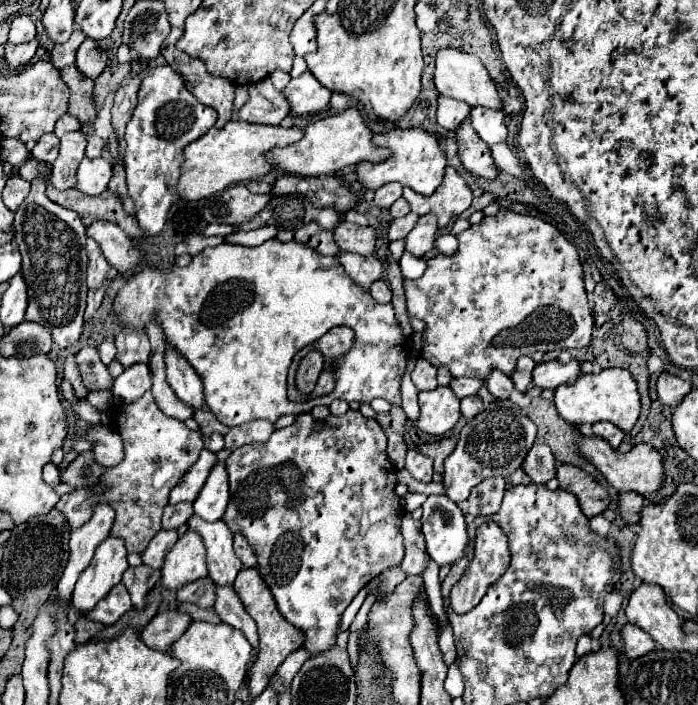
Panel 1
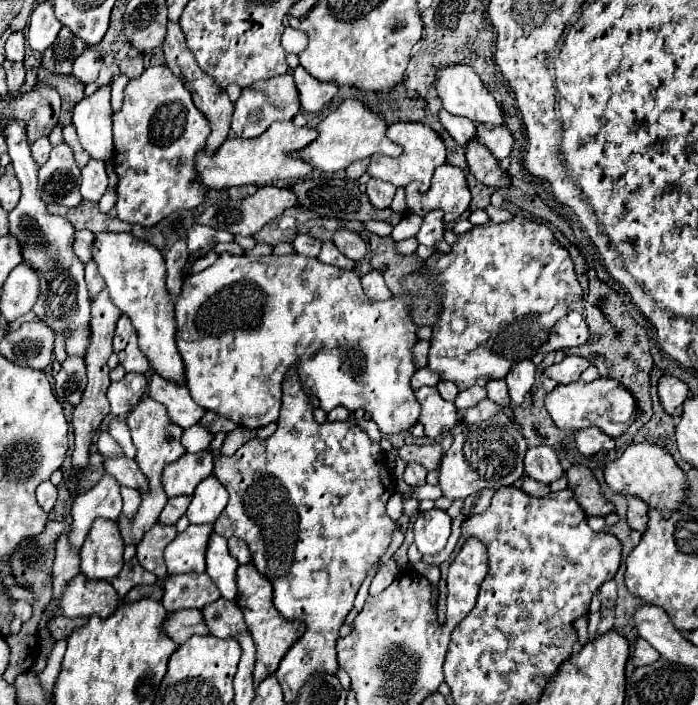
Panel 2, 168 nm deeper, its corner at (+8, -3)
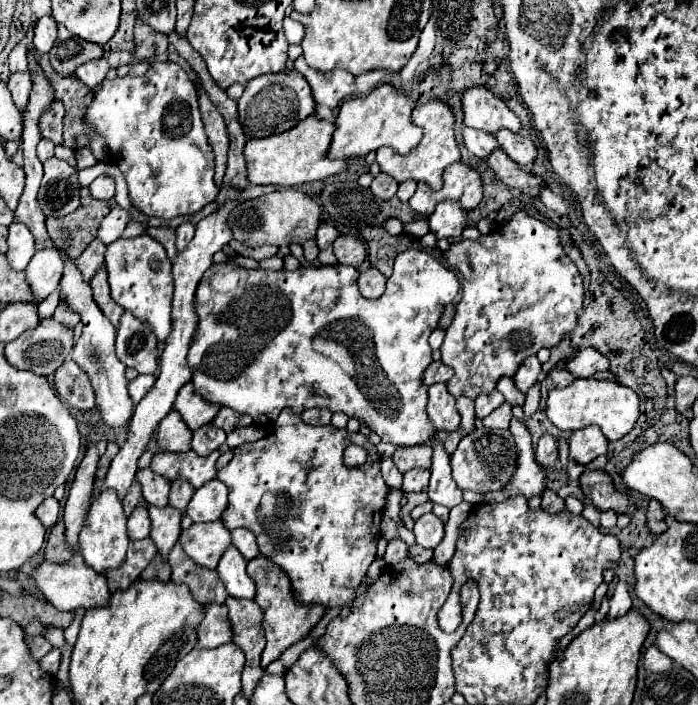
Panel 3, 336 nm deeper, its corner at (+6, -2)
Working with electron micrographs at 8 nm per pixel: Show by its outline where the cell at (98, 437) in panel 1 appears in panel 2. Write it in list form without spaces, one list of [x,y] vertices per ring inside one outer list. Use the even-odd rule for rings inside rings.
[[[105,456],[103,466],[105,466],[105,472],[109,476],[113,476],[121,486],[147,490],[147,478],[141,474],[141,470],[137,468],[135,460],[125,458],[125,456],[119,456],[119,458]]]

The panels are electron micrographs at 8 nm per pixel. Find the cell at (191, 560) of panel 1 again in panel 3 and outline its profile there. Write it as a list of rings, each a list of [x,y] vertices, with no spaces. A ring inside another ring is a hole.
[[[193,523],[179,537],[185,553],[201,567],[215,569],[223,549],[231,545],[231,531],[221,523]]]

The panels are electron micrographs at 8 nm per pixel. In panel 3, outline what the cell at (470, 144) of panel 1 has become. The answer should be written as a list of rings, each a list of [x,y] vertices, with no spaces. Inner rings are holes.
[[[495,151],[491,153],[491,157],[487,159],[489,167],[493,169],[493,173],[509,187],[519,189],[521,193],[529,195],[529,197],[539,197],[541,187],[545,185],[541,177],[531,175],[529,171],[525,171],[523,167],[519,167],[515,161],[509,159],[509,155],[505,151]]]

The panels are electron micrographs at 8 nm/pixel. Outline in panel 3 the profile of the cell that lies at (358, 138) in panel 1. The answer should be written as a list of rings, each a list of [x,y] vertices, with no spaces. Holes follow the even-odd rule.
[[[389,83],[375,87],[365,97],[347,99],[337,115],[337,123],[335,123],[337,129],[333,135],[333,143],[329,147],[331,159],[365,157],[369,151],[375,151],[383,145],[393,147],[401,155],[407,155],[423,137],[423,129],[411,121],[413,109],[415,109],[415,101],[409,95],[397,91]]]

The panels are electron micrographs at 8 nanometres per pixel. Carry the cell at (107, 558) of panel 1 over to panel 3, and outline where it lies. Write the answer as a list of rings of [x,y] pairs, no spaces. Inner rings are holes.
[[[101,491],[99,495],[93,495],[91,507],[87,509],[87,521],[83,521],[83,527],[79,533],[79,553],[83,555],[85,563],[93,567],[97,573],[119,567],[125,559],[127,545],[129,545],[127,517],[123,513],[123,505],[117,499],[115,491]]]

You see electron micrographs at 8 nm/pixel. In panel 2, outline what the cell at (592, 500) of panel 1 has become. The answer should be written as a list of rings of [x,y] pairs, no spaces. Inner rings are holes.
[[[571,466],[565,472],[567,486],[573,490],[577,504],[583,508],[587,516],[607,516],[615,510],[611,502],[607,502],[595,482],[595,476],[587,466]]]

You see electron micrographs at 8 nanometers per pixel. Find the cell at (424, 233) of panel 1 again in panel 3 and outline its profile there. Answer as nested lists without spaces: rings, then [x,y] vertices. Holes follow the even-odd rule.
[[[441,201],[433,215],[429,217],[429,227],[437,235],[437,239],[459,239],[463,229],[467,227],[469,211],[461,207],[461,203],[453,201]]]

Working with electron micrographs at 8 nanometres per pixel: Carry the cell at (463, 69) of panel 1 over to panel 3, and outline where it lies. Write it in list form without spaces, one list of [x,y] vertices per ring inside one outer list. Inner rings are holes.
[[[473,87],[463,93],[463,113],[463,123],[467,127],[485,133],[495,135],[499,129],[509,129],[515,133],[521,131],[519,117],[485,87]]]

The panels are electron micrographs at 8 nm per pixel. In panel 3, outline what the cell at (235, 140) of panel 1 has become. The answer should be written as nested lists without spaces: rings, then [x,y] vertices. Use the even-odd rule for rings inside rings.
[[[315,115],[307,117],[305,121],[299,121],[293,129],[271,135],[263,139],[249,139],[245,145],[245,161],[247,161],[247,177],[253,185],[277,185],[277,187],[293,187],[303,183],[313,183],[327,179],[331,175],[337,175],[347,169],[347,159],[329,159],[327,151],[333,139],[335,125],[323,119],[317,119]]]

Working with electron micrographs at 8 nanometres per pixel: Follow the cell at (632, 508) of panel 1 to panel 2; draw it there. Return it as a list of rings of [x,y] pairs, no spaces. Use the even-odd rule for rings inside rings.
[[[627,496],[627,524],[637,532],[645,532],[645,518],[647,504],[635,496]]]

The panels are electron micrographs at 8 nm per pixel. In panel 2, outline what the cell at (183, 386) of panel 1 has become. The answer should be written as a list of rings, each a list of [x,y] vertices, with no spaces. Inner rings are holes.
[[[99,232],[93,240],[93,260],[103,276],[113,304],[131,318],[137,334],[139,348],[149,358],[151,368],[165,380],[185,384],[183,360],[175,346],[175,318],[173,302],[165,290],[165,260],[163,254],[149,242],[137,240],[131,234]]]

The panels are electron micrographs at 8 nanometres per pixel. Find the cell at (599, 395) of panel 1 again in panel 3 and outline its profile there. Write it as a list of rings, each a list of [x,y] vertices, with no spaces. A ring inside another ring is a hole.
[[[577,379],[569,387],[553,389],[547,399],[547,417],[555,427],[563,431],[583,429],[587,425],[597,425],[609,441],[617,441],[627,435],[639,417],[639,397],[629,387],[613,381],[597,379]]]

